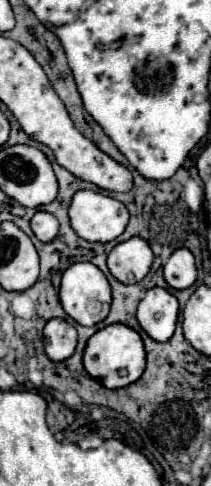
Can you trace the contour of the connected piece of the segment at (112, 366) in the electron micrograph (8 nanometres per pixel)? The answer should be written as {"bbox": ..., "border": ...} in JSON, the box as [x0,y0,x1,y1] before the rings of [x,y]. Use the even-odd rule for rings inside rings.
{"bbox":[82,323,146,389],"border":[[[118,323],[118,325],[108,325],[96,331],[88,339],[82,361],[92,379],[100,381],[108,389],[120,389],[120,387],[134,383],[142,375],[146,367],[146,351],[144,351],[140,335],[134,329]]]}

